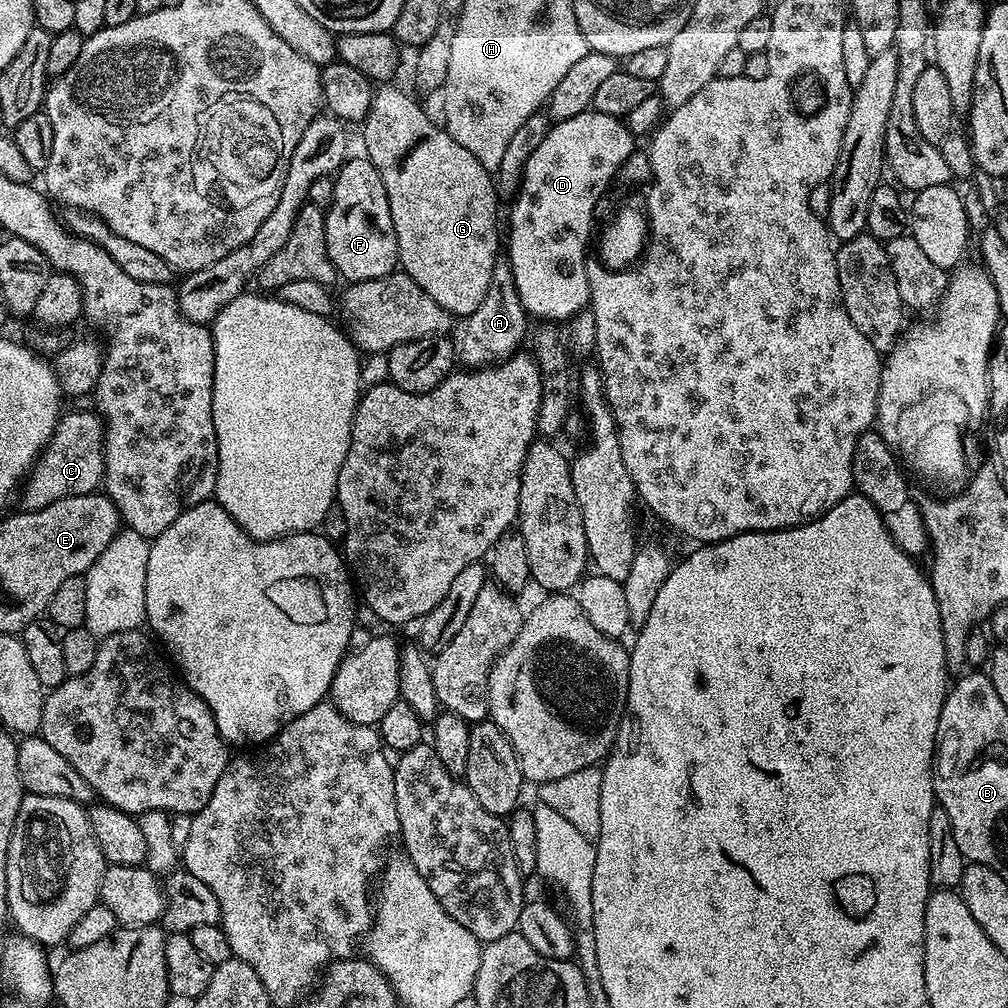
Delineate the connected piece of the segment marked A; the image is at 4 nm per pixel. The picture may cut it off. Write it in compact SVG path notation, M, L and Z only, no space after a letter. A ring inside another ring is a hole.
M497 259L494 274L490 278L490 287L486 290L486 298L474 314L464 321L464 333L458 339L458 360L465 369L486 368L507 360L521 347L524 335L529 335L529 317L524 311L522 300L518 298L518 288L514 286L514 274L510 270L507 259Z

